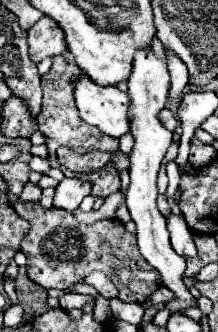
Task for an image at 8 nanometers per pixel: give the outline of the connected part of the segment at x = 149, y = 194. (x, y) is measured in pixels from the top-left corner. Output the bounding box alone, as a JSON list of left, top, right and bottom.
[127,50,196,310]

